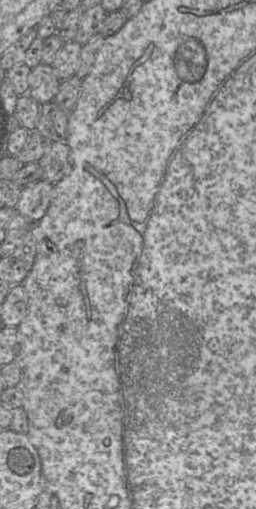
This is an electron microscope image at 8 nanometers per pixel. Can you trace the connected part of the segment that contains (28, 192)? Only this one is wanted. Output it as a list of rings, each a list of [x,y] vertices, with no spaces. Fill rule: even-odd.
[[[40,179],[24,187],[16,207],[17,212],[32,223],[38,222],[49,207],[54,185]]]

